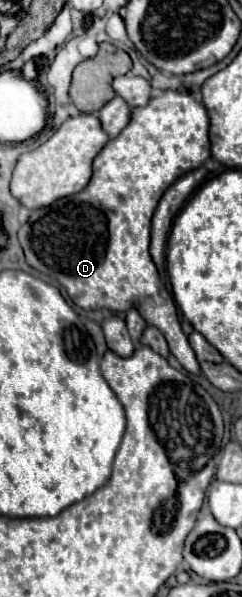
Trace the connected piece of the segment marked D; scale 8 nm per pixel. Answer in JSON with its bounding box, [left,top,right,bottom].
[18,90,210,376]

